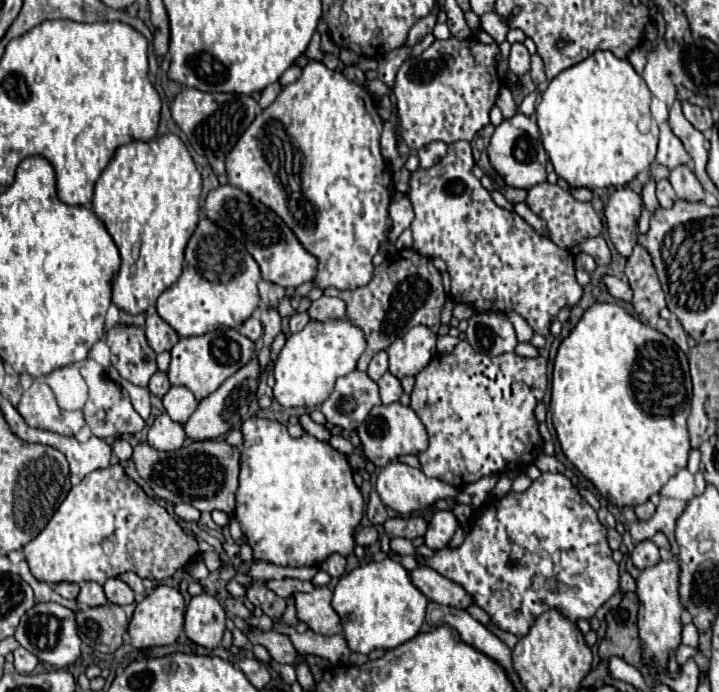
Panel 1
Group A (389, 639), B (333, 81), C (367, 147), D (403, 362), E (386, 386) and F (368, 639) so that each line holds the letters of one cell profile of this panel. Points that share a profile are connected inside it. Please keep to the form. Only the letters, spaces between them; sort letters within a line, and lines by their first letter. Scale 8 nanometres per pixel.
A F
B C
D
E

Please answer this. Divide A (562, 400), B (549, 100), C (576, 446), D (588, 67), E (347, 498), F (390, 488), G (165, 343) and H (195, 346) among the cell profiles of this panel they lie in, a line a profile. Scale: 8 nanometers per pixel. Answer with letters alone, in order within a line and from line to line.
A C
B D
E
F
G
H

